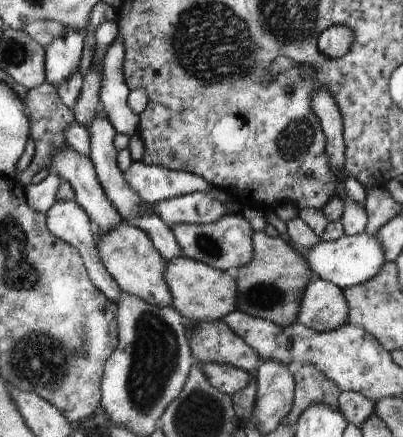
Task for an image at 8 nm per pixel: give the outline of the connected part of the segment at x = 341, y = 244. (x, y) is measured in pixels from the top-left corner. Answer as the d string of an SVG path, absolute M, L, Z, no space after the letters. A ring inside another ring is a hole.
M363 232L357 235L341 236L338 240L317 242L315 246L311 246L309 250L299 250L297 245L294 245L287 239L290 246L298 251L298 254L303 256L303 260L307 262L307 266L311 268L312 277L320 280L325 280L339 286L339 289L351 288L357 284L368 282L378 274L385 264L385 256L383 256L383 246L377 242L375 236Z

